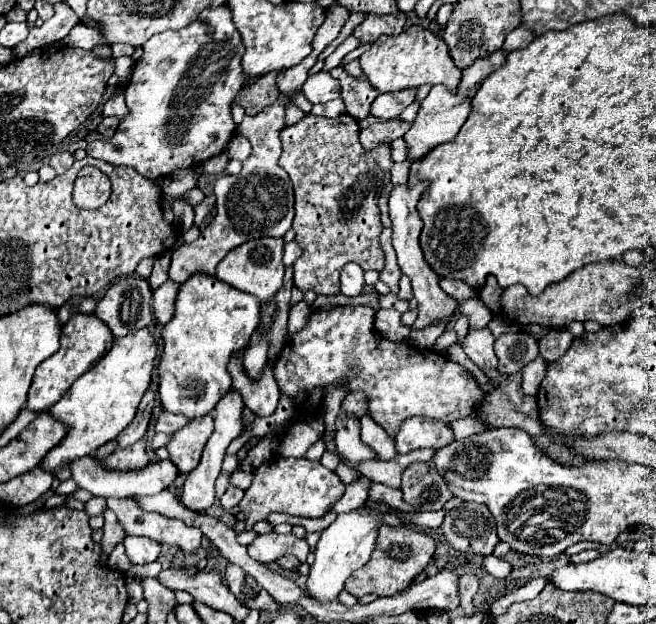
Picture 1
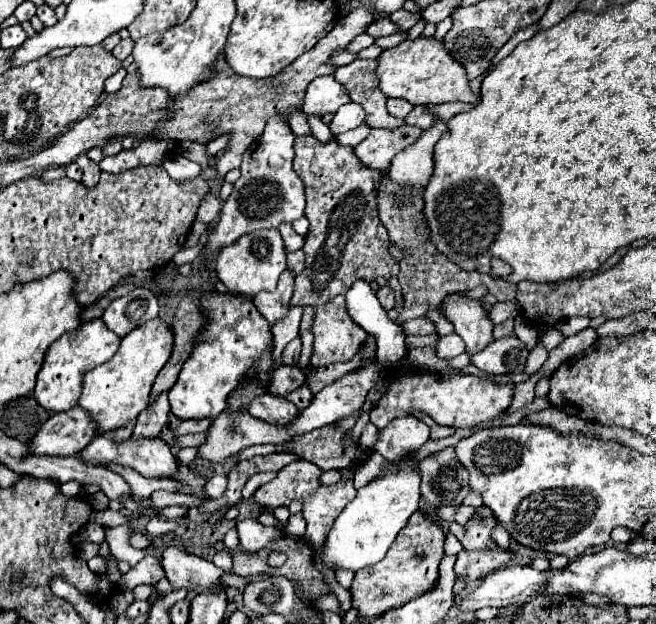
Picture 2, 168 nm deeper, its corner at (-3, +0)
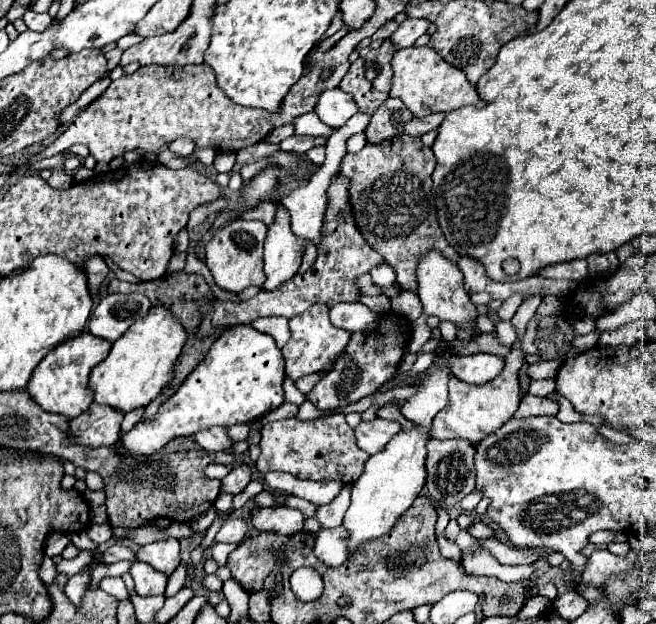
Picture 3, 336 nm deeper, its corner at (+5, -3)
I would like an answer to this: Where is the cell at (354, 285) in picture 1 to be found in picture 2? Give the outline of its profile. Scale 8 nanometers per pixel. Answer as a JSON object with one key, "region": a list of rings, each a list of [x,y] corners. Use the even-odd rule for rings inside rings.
{"region":[[[358,278],[358,280],[350,286],[350,290],[346,292],[346,306],[348,306],[350,318],[354,318],[356,324],[360,324],[366,332],[370,332],[370,334],[376,336],[376,340],[378,340],[376,360],[378,360],[380,364],[388,366],[388,368],[394,366],[394,364],[398,364],[398,362],[404,358],[404,354],[406,354],[406,336],[404,336],[402,328],[400,328],[398,324],[394,324],[394,322],[386,316],[386,310],[380,306],[376,294],[372,292],[372,288],[370,288],[370,284],[368,284],[366,280]]]}

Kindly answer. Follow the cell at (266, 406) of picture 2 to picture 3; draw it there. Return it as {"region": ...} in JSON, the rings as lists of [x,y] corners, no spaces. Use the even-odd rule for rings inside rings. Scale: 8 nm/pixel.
{"region":[[[342,413],[320,417],[314,421],[300,419],[282,419],[268,423],[260,431],[260,457],[256,469],[260,473],[268,471],[286,471],[298,479],[310,481],[332,481],[340,479],[348,485],[354,485],[364,471],[364,463],[370,459],[368,453],[358,449],[352,427],[346,423]]]}

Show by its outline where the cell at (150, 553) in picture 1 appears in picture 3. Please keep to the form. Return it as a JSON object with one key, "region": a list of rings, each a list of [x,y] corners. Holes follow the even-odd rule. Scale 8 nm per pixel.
{"region":[[[134,561],[130,573],[132,573],[132,579],[134,579],[134,589],[140,597],[164,595],[164,589],[166,589],[166,583],[168,583],[168,577],[164,573],[156,571],[148,563],[138,563],[138,561]]]}

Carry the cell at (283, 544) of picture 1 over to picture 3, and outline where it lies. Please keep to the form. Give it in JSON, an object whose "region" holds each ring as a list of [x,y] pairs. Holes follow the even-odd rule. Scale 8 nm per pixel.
{"region":[[[230,517],[222,529],[216,533],[216,541],[222,543],[242,543],[246,539],[246,521],[242,517]]]}

